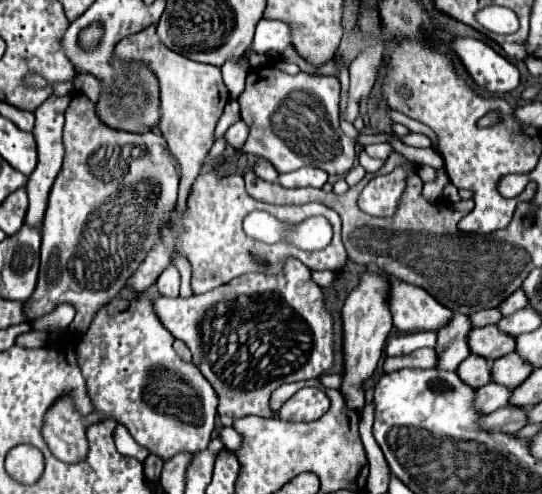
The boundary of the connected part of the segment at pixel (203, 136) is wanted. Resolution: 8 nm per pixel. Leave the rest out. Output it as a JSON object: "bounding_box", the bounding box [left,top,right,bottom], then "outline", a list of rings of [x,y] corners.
{"bounding_box":[114,24,228,198],"outline":[[[156,24],[120,40],[114,48],[114,56],[124,62],[144,62],[156,76],[160,88],[160,132],[180,160],[180,196],[186,198],[192,182],[200,174],[204,158],[214,144],[214,128],[228,102],[228,92],[222,82],[220,68],[188,60],[186,56],[164,48],[156,36]]]}

